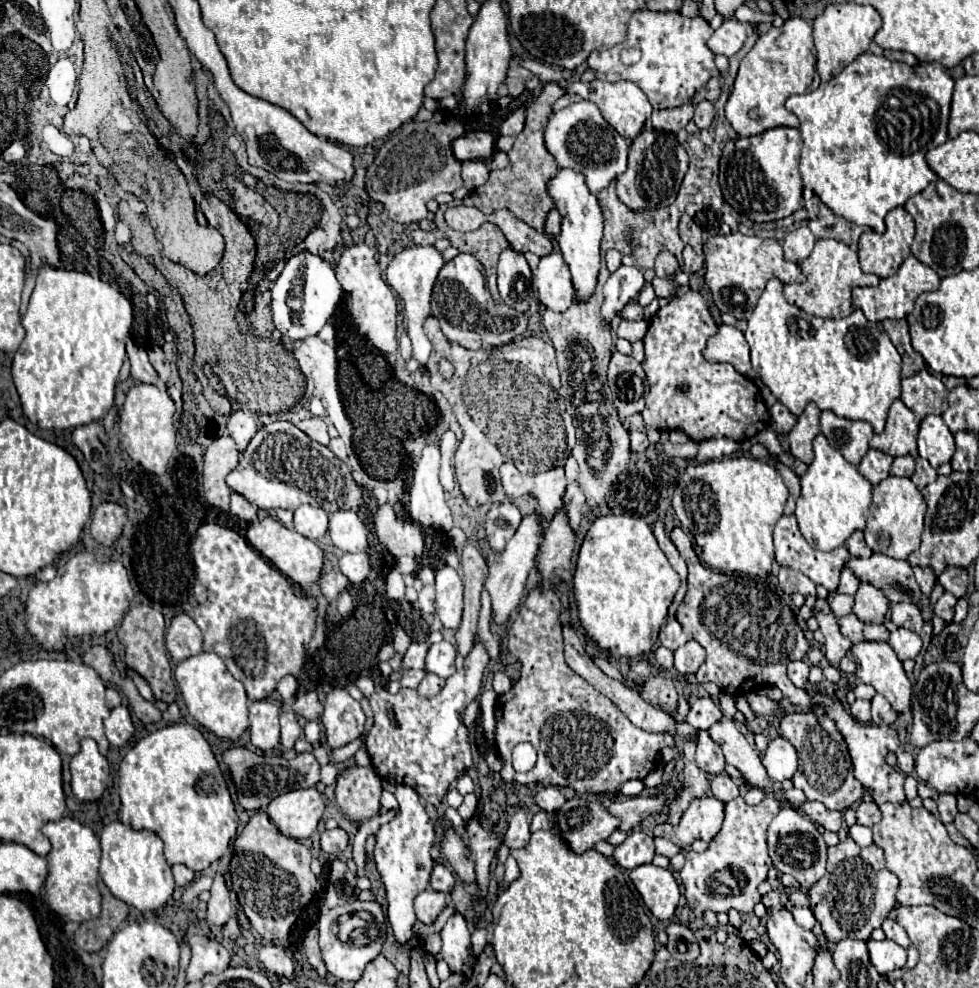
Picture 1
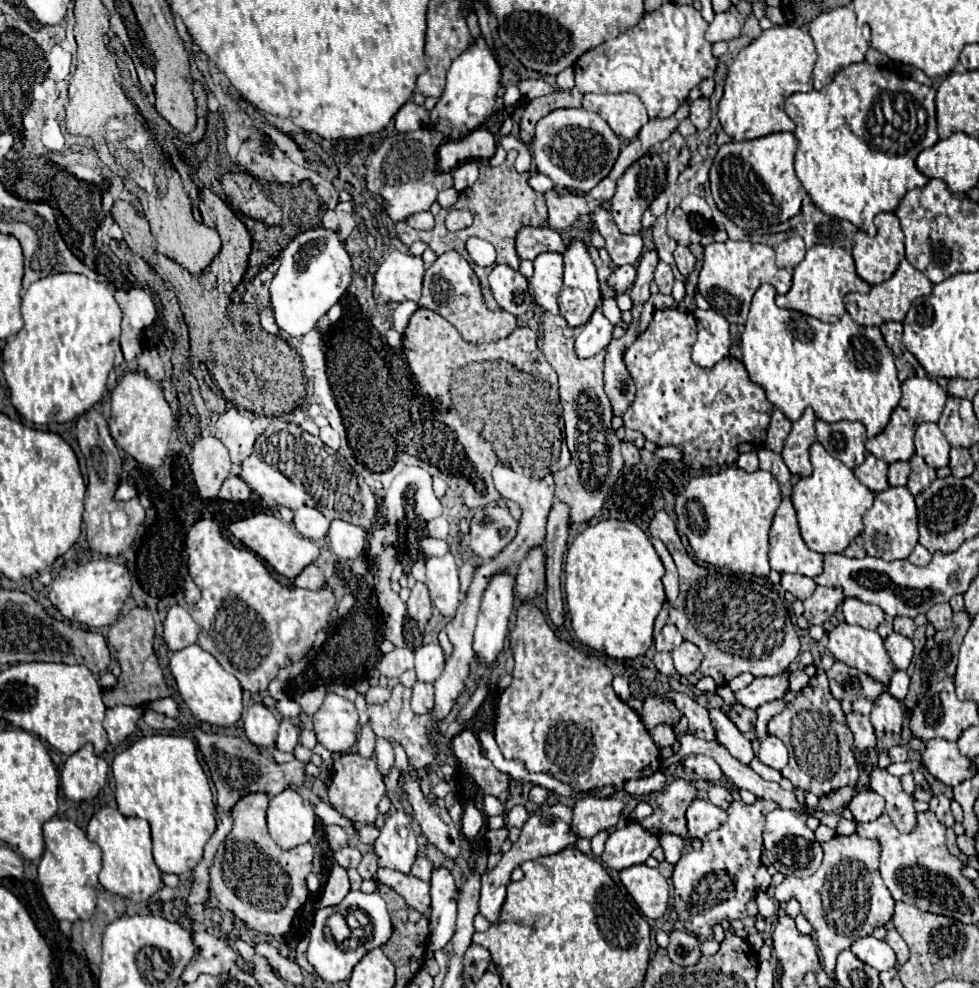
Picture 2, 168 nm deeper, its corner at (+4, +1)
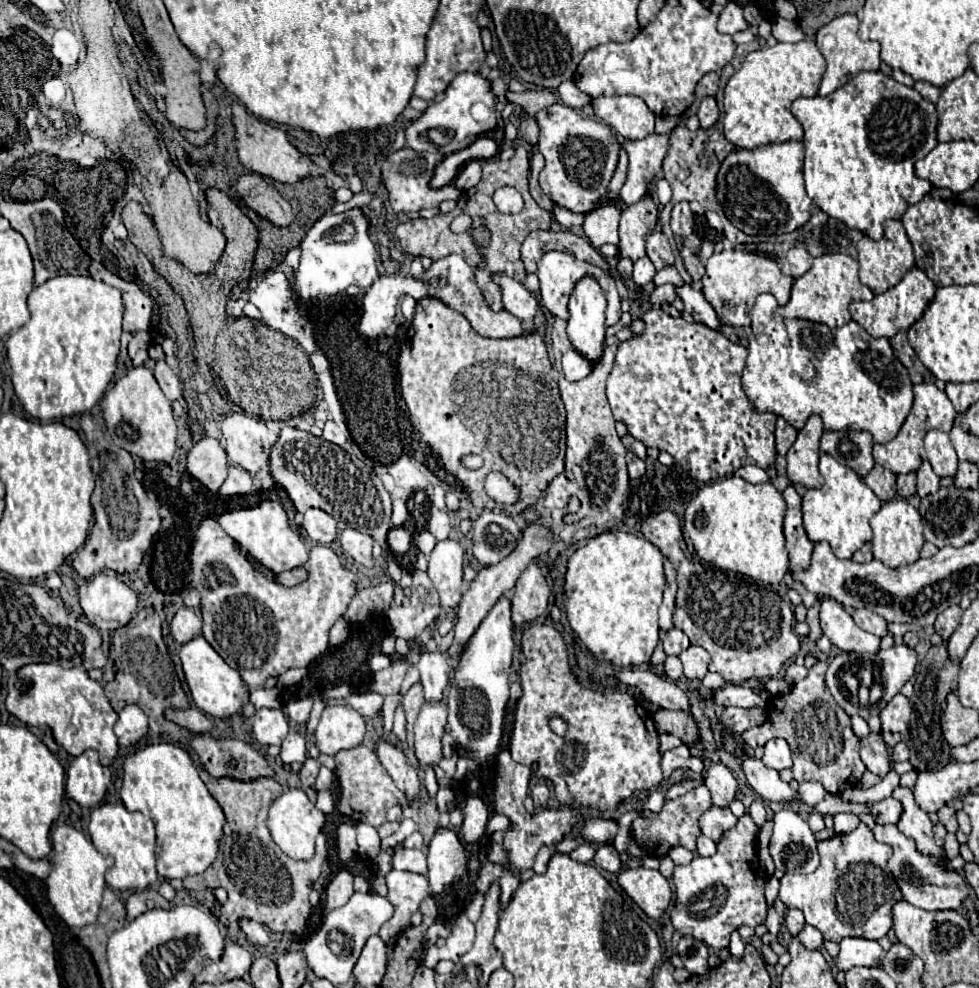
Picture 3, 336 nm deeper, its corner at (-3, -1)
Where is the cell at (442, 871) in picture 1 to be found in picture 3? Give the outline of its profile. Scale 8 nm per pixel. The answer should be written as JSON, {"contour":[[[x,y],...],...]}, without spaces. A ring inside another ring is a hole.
{"contour":[[[403,849],[403,851],[397,851],[393,867],[425,875],[427,873],[427,855],[425,855],[423,849]]]}

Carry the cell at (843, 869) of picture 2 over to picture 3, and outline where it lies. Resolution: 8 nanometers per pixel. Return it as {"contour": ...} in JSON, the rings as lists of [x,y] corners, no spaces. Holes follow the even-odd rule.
{"contour":[[[859,823],[859,827],[849,835],[835,835],[833,839],[819,841],[819,853],[821,853],[821,865],[811,875],[791,875],[785,873],[781,877],[781,889],[779,899],[787,907],[797,907],[803,911],[805,921],[819,929],[823,933],[825,941],[839,943],[845,937],[867,937],[867,939],[881,939],[887,935],[887,931],[893,925],[893,905],[901,901],[901,891],[893,879],[893,875],[887,871],[887,859],[891,857],[891,847],[885,843],[875,841],[871,835],[871,829],[865,823]]]}

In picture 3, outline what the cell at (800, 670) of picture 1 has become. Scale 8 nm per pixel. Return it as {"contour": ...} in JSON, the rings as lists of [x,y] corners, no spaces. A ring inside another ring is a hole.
{"contour":[[[725,685],[723,689],[715,691],[711,701],[719,703],[723,707],[735,705],[743,709],[753,709],[753,707],[767,707],[767,701],[771,695],[767,691],[755,691],[749,685]]]}

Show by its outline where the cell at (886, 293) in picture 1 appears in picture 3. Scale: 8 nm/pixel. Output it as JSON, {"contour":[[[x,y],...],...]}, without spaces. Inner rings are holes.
{"contour":[[[913,267],[895,287],[887,289],[881,295],[875,295],[873,301],[853,301],[849,305],[849,311],[853,321],[857,321],[871,337],[893,337],[899,329],[909,329],[923,315],[923,309],[933,299],[933,295],[933,281],[921,269]]]}

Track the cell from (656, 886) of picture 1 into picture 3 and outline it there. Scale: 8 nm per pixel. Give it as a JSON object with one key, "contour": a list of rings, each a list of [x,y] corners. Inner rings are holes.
{"contour":[[[625,869],[619,873],[619,885],[653,919],[659,919],[671,903],[671,885],[657,869]]]}

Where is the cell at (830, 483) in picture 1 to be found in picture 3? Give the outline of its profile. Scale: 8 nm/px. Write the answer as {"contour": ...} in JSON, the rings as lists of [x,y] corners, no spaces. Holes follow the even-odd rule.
{"contour":[[[821,453],[819,471],[825,479],[823,487],[807,489],[807,493],[803,495],[805,531],[813,543],[827,541],[839,559],[851,559],[851,555],[857,549],[861,549],[863,543],[871,541],[869,519],[879,511],[881,501],[853,469],[849,469],[847,465],[841,465],[827,453]]]}

